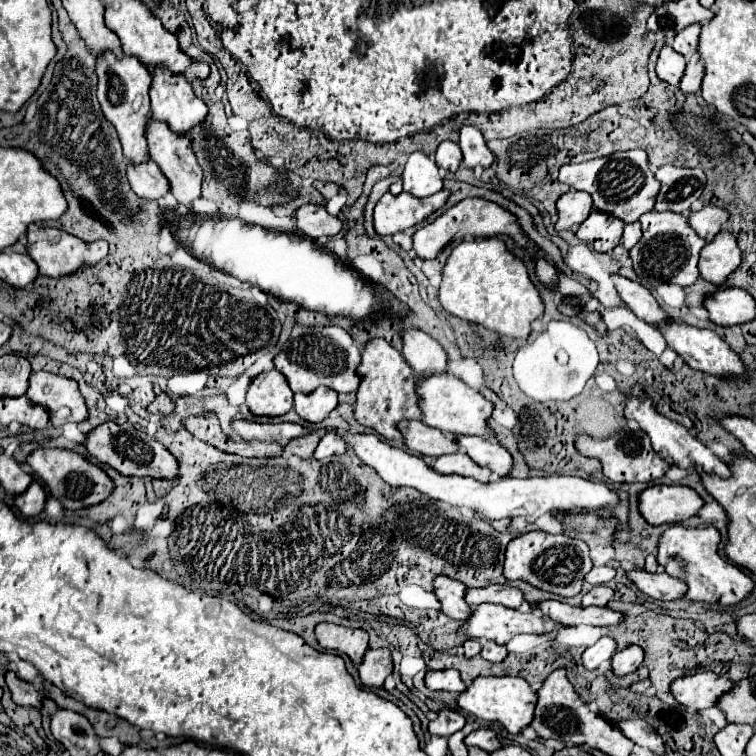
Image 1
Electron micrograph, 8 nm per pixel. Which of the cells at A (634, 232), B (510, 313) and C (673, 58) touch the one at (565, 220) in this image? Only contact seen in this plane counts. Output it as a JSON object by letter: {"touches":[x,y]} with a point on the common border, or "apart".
{"A":"apart","B":"apart","C":"apart"}

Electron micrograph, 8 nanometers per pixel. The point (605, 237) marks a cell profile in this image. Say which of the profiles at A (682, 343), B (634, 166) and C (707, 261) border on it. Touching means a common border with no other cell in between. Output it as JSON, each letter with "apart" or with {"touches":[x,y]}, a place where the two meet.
{"A":"apart","B":{"touches":[610,214]},"C":"apart"}

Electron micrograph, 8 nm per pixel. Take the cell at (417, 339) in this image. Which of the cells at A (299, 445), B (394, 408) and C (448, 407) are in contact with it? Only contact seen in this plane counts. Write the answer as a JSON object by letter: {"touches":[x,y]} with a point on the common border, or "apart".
{"A":"apart","B":{"touches":[408,364]},"C":{"touches":[431,375]}}

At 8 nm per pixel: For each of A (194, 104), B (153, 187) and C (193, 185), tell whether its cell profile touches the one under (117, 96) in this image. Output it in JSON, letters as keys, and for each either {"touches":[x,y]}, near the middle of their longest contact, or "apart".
{"A":{"touches":[149,96]},"B":{"touches":[138,164]},"C":{"touches":[147,140]}}

